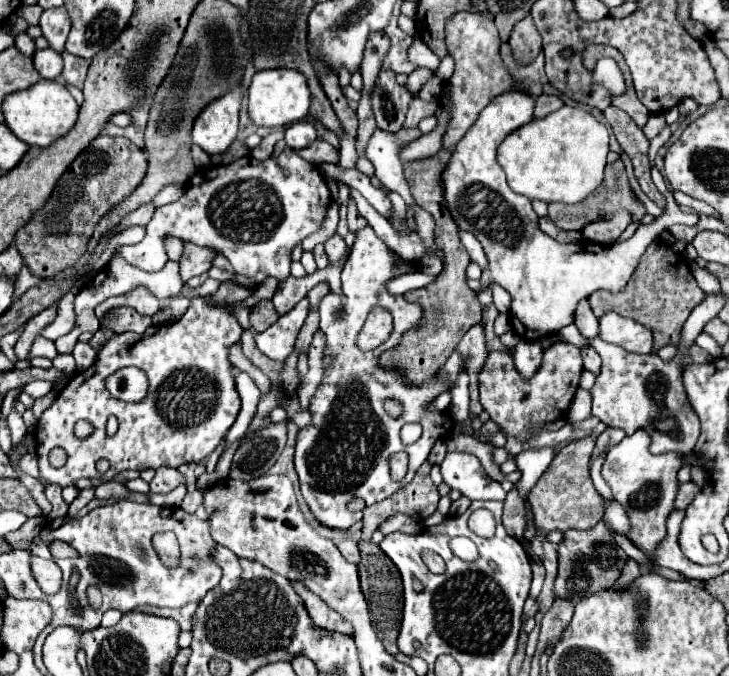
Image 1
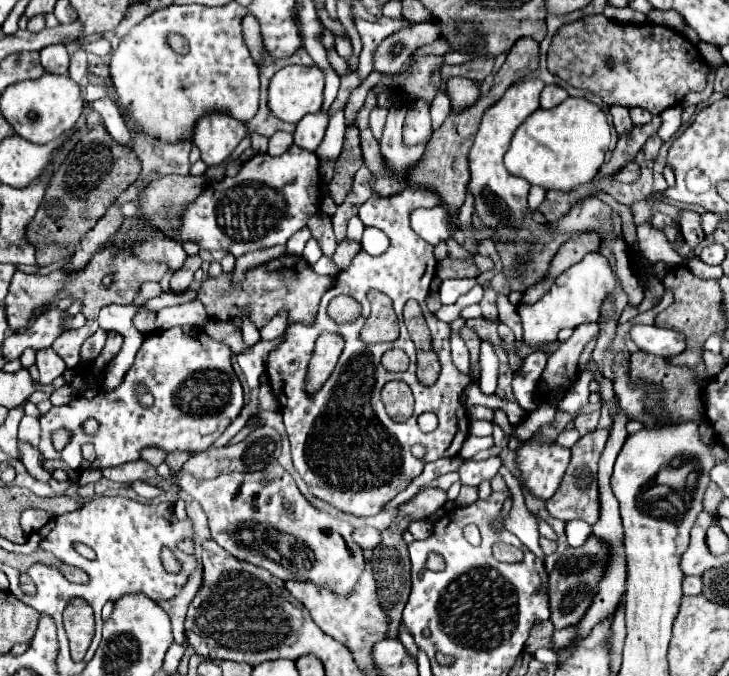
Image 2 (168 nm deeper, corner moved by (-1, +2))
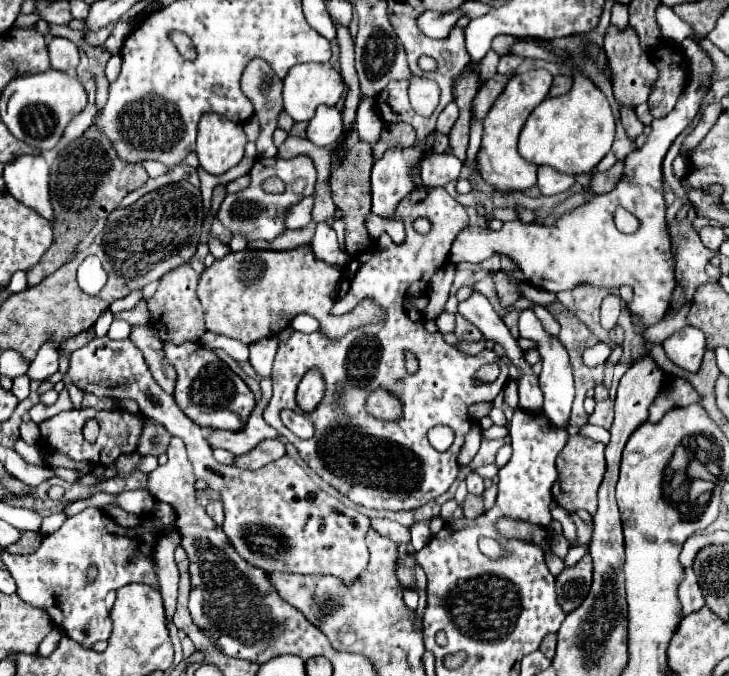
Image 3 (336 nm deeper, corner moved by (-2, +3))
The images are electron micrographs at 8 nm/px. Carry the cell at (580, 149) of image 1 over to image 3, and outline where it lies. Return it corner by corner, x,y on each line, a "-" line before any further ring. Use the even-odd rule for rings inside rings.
576,75
566,95
548,97
530,113
520,131
518,153
538,167
548,165
558,173
582,175
594,171
600,159
610,151
614,133
614,115
608,99
588,79

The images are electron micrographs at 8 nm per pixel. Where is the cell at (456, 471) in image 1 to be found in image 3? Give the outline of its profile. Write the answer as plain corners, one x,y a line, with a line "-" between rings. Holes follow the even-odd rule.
470,471
470,473
468,473
466,485
468,485
468,491
470,491
470,493
482,493
482,491
484,491
484,479
482,479
476,471

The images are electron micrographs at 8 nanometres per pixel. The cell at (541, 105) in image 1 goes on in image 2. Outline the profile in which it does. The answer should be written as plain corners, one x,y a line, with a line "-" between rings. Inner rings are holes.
545,86
543,92
541,92
541,108
553,108
557,104
561,104
565,98
567,98
567,90
561,88
561,86

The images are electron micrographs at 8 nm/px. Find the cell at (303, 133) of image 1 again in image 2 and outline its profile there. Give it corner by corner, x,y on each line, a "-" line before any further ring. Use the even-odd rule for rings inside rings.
315,112
315,114
307,114
295,130
295,144
315,152
317,146
321,144
323,136
325,136
325,128
329,124
329,114
327,112

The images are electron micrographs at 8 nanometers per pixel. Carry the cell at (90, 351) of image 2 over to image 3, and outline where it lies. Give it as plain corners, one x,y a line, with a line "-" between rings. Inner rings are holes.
114,319
114,323
110,325
110,331
108,331
108,337
110,339
126,339
130,335
130,329
132,329
130,323

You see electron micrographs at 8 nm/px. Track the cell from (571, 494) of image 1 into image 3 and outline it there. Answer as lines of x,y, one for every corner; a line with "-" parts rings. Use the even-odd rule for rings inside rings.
570,435
564,451
560,451
560,457
556,461
558,467
558,481
554,485
554,497
556,503
566,509
570,515
574,515
578,509
586,509
590,515
596,513
596,491
604,477
604,445
580,435

